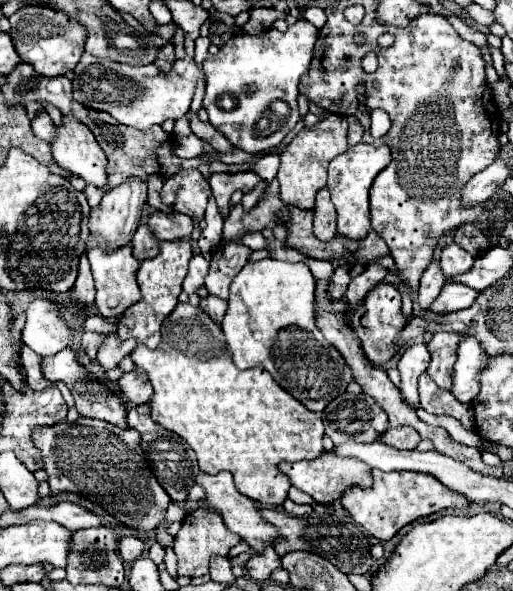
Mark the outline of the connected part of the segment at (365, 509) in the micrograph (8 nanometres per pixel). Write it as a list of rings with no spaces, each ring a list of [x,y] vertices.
[[[374,470],[374,486],[370,490],[362,488],[350,488],[342,496],[342,506],[350,512],[350,516],[356,520],[356,524],[364,526],[374,538],[378,540],[390,540],[400,528],[406,524],[436,514],[446,508],[458,508],[466,510],[464,496],[446,488],[444,484],[438,484],[434,476],[426,476],[422,472],[392,472],[386,474],[382,470]]]

